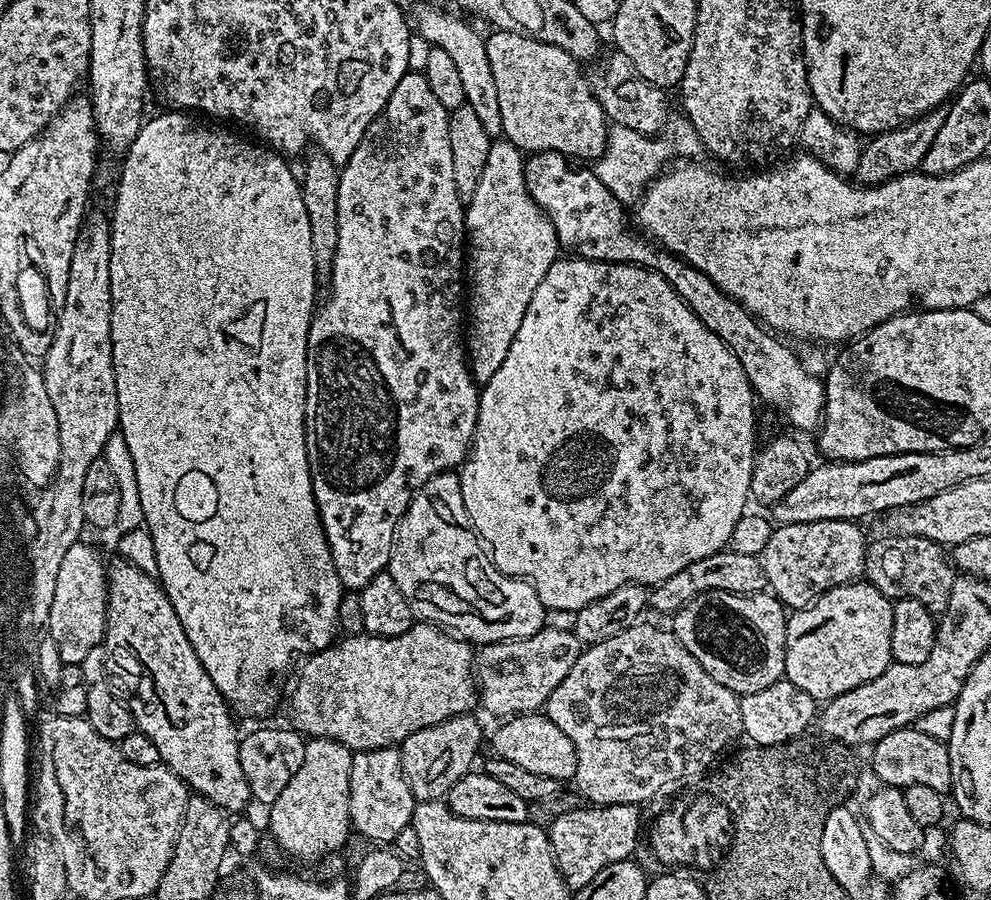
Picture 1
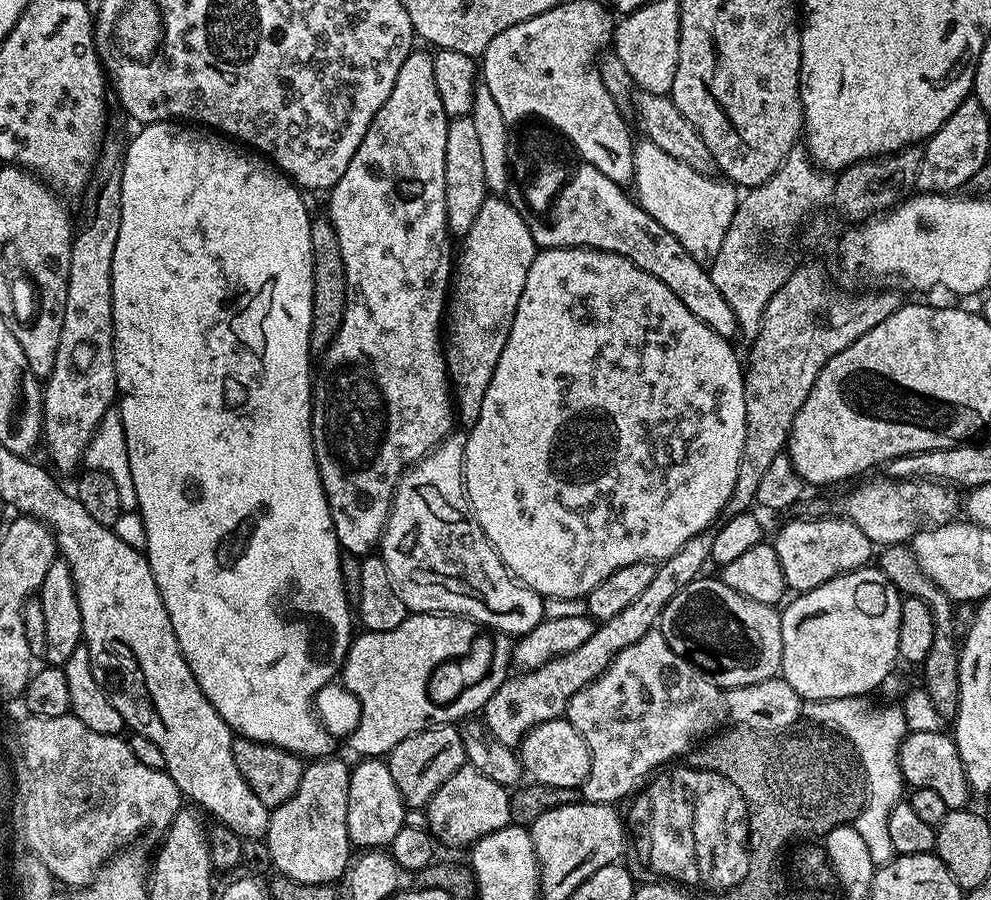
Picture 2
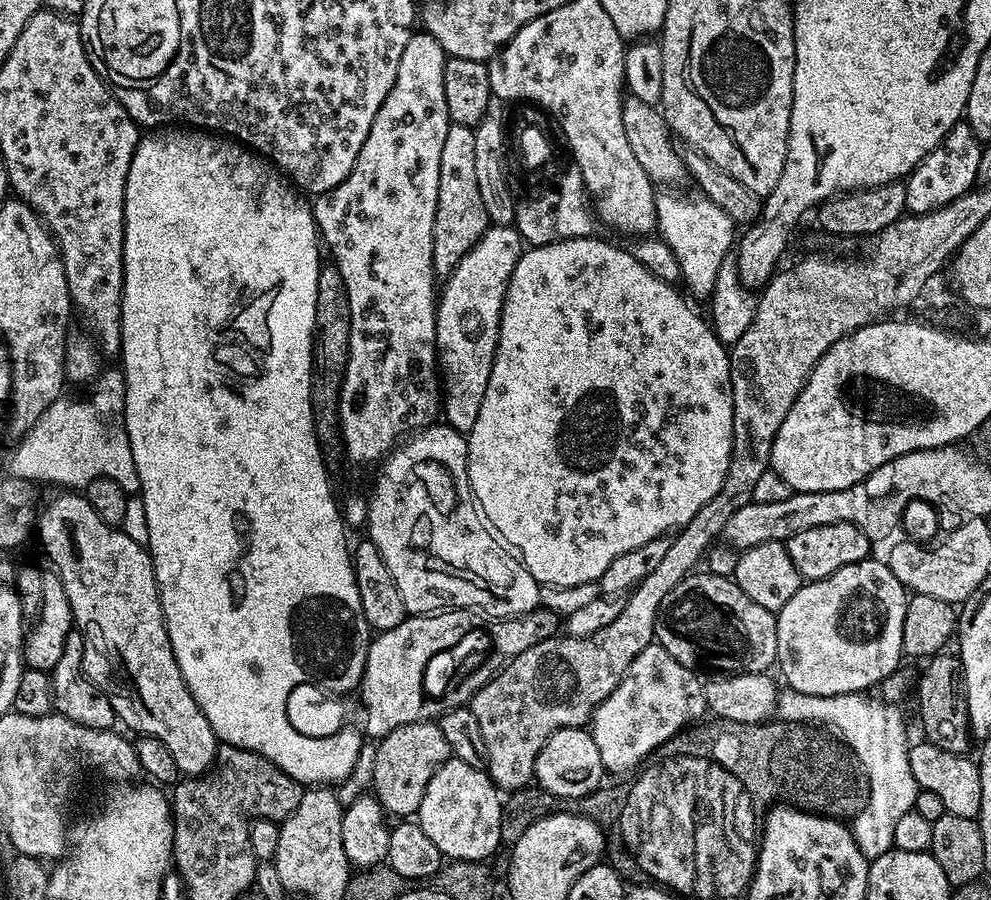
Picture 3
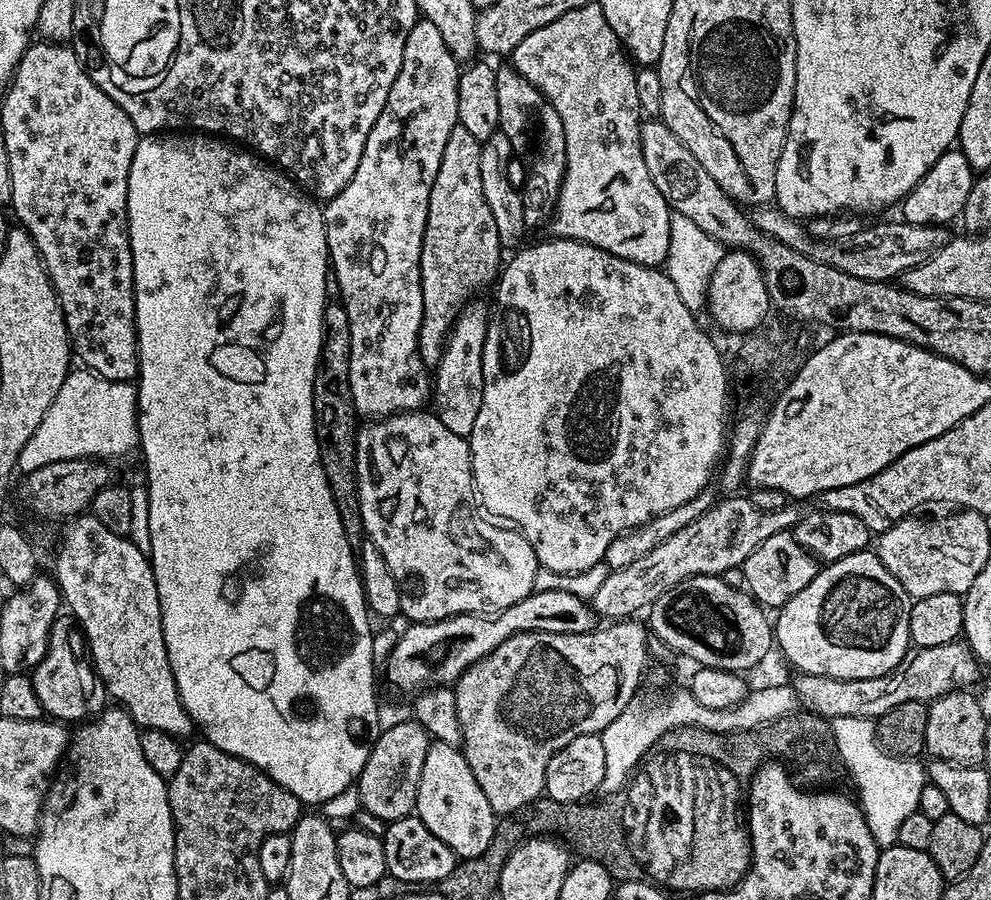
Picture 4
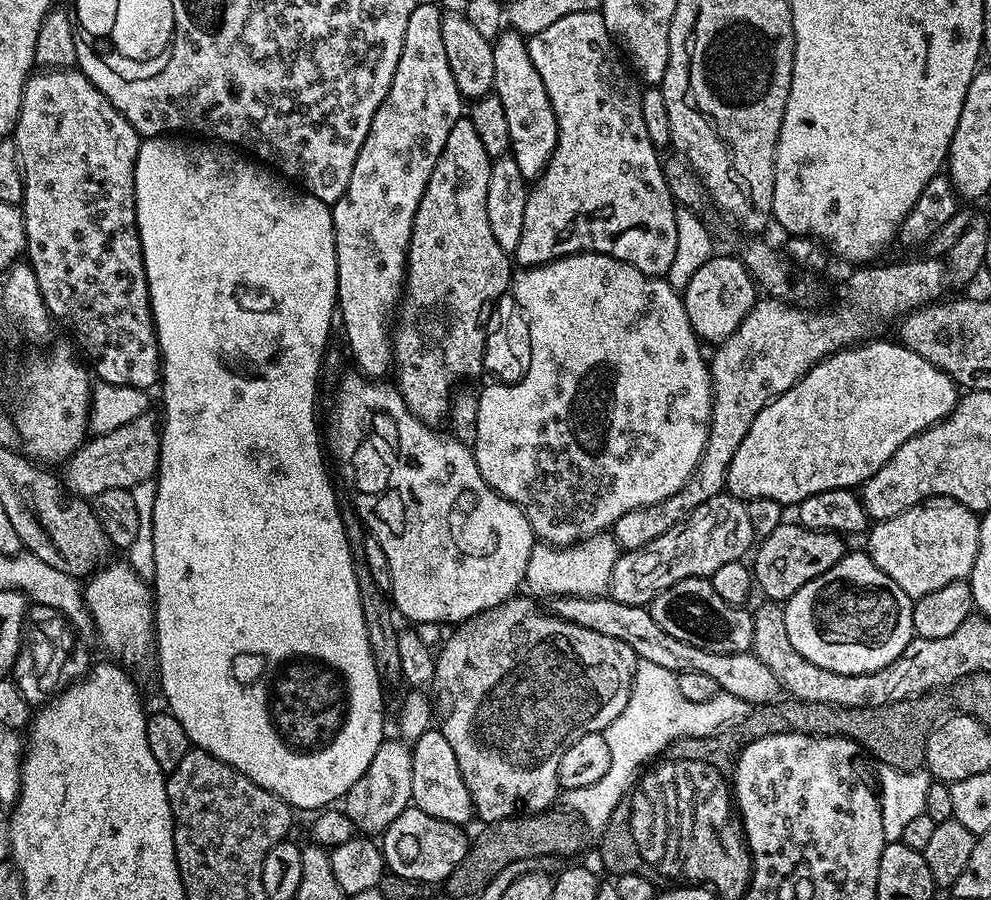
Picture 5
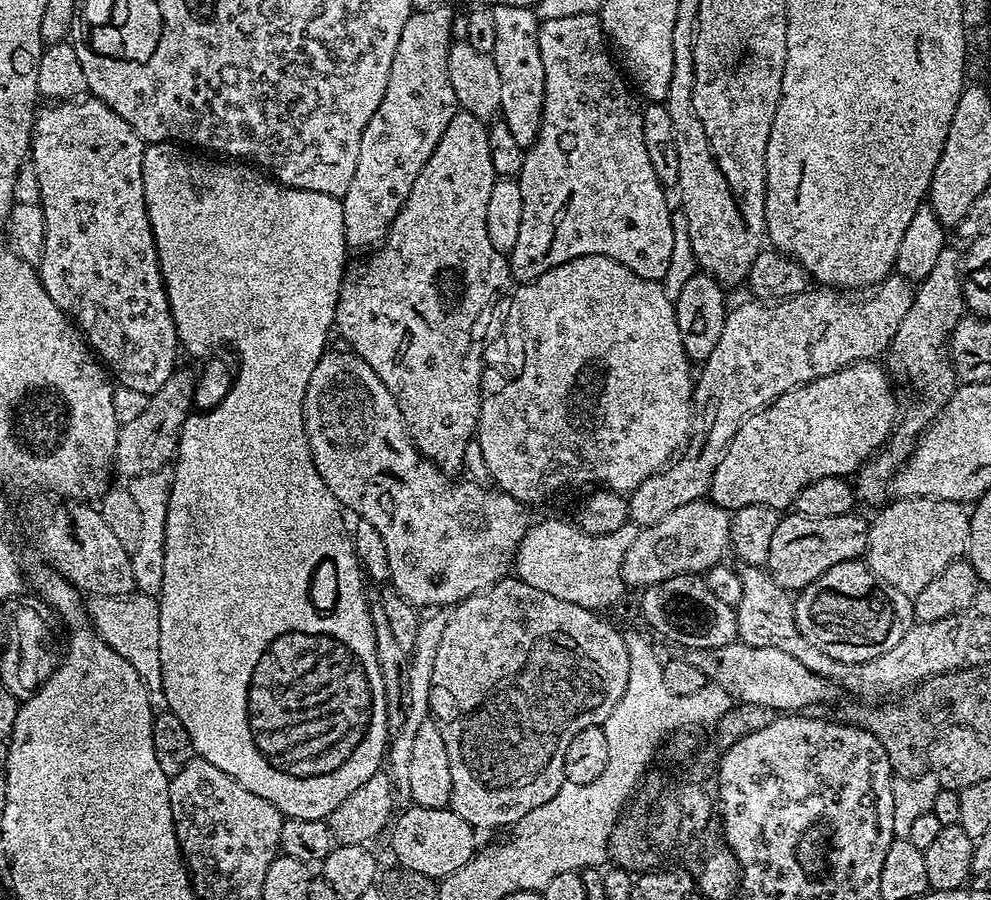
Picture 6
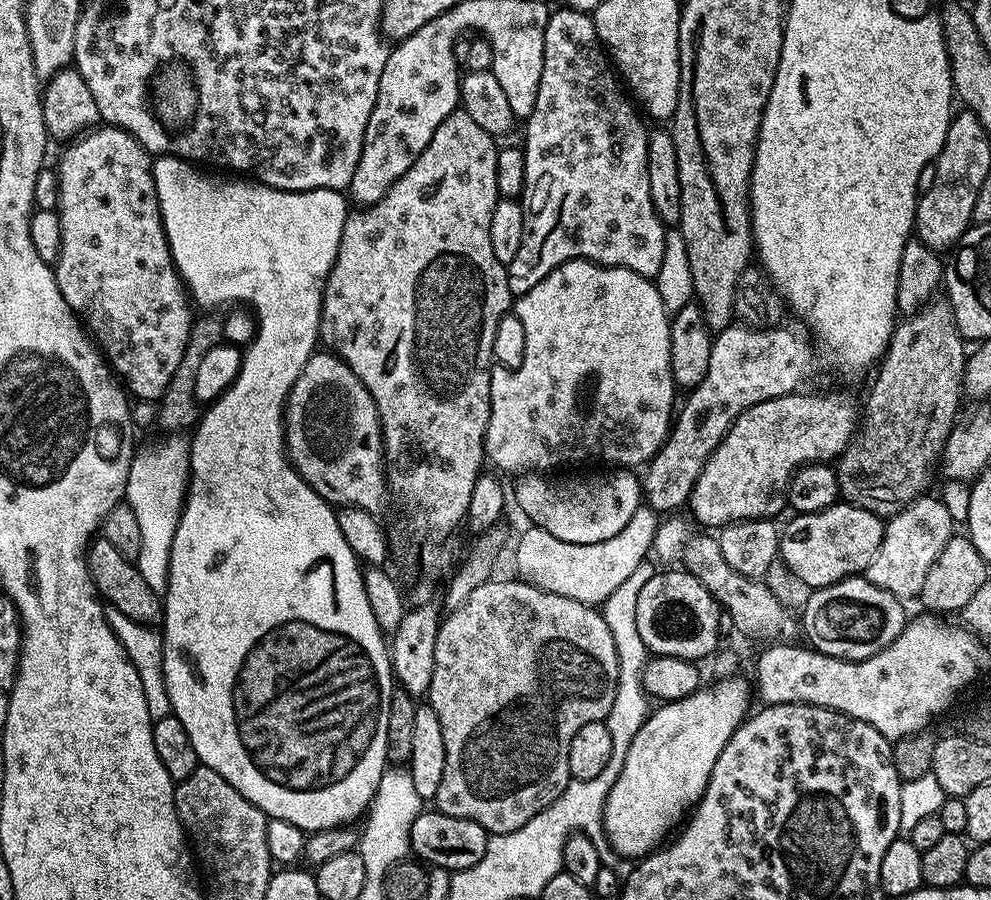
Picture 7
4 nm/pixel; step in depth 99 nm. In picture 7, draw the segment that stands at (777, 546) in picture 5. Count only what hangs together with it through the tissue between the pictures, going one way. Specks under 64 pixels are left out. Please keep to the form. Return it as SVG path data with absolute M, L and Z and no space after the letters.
M837 502L821 512L802 512L791 517L788 525L783 525L780 534L779 559L805 584L805 589L825 588L848 576L859 576L867 573L878 546L882 546L885 521L875 516L870 510L859 508L847 502Z

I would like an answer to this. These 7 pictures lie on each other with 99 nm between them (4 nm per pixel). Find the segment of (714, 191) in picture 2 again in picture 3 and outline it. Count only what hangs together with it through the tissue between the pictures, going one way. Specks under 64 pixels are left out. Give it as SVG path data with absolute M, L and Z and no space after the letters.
M676 190L661 191L656 197L656 228L659 239L670 246L678 262L682 284L694 295L708 298L714 290L722 260L733 251L738 232L736 234L734 221L722 206L714 206L703 194L695 195L679 196Z

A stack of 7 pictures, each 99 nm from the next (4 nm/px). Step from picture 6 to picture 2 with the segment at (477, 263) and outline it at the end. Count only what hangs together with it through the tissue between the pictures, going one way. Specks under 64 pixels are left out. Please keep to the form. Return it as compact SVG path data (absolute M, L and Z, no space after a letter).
M471 115L454 116L446 130L446 222L453 237L462 238L474 226L478 210L490 193L486 186L486 170L482 163L482 146Z

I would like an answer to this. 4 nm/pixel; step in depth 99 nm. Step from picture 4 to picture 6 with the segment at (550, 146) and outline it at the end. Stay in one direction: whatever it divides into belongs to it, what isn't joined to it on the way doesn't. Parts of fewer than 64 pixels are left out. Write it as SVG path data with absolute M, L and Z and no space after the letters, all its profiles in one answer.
M497 3L494 11L498 30L494 55L502 78L502 116L510 126L510 134L514 134L514 142L527 150L536 141L544 117L544 71L542 54L538 50L538 34L542 21L532 8L502 6Z

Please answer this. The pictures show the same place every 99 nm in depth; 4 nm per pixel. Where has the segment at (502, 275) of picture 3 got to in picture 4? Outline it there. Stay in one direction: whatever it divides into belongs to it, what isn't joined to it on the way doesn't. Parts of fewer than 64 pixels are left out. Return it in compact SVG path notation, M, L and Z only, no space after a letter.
M473 299L460 310L448 340L444 343L444 353L434 365L434 400L440 420L450 430L450 434L469 437L474 430L474 418L478 418L478 410L482 410L482 390L484 375L482 374L482 350L486 342L486 334L490 323L490 308Z

